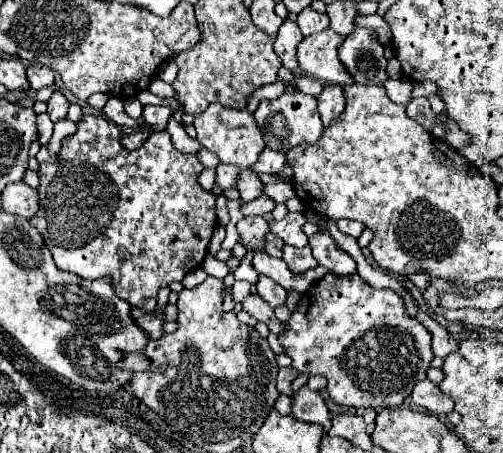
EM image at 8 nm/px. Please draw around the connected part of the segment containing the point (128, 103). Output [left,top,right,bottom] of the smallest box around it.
[125,98,143,120]

